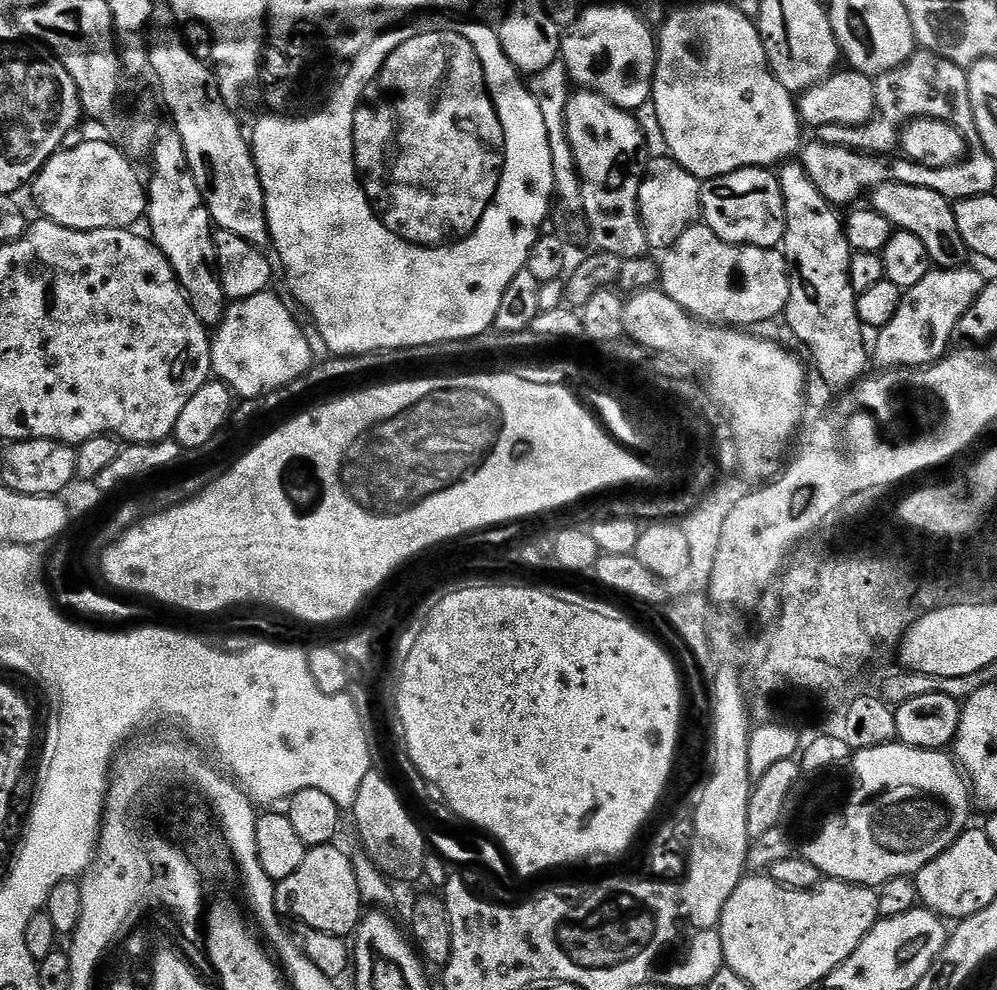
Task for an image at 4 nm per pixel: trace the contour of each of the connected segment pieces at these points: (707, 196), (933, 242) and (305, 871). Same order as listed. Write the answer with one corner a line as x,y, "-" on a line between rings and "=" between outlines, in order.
739,168
703,183
700,195
703,223
731,244
776,248
785,234
785,202
779,177
767,168
=
889,182
873,188
870,199
870,207
889,220
893,229
922,238
926,254
930,254
936,268
959,268
967,261
964,259
969,259
970,253
956,229
955,207
942,194
913,184
=
329,842
305,851
302,866
298,866
290,878
277,883
276,911
281,917
293,916
301,920
304,928
348,938
362,919
362,901
358,894
358,878
354,878
352,856
336,846

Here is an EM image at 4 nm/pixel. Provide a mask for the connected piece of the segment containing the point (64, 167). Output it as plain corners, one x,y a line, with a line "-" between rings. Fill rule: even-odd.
88,138
74,150
59,151
44,163
30,184
43,219
83,232
131,229
145,219
148,211
145,181
140,181
137,165
115,143
112,144

